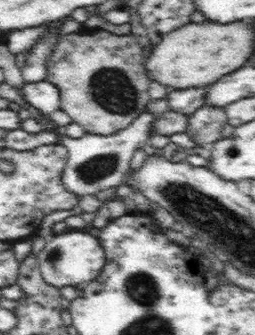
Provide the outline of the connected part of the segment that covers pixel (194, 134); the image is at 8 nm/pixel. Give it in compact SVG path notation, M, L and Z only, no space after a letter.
M206 105L187 115L186 135L198 146L209 146L222 138L222 127L228 123L222 106Z

